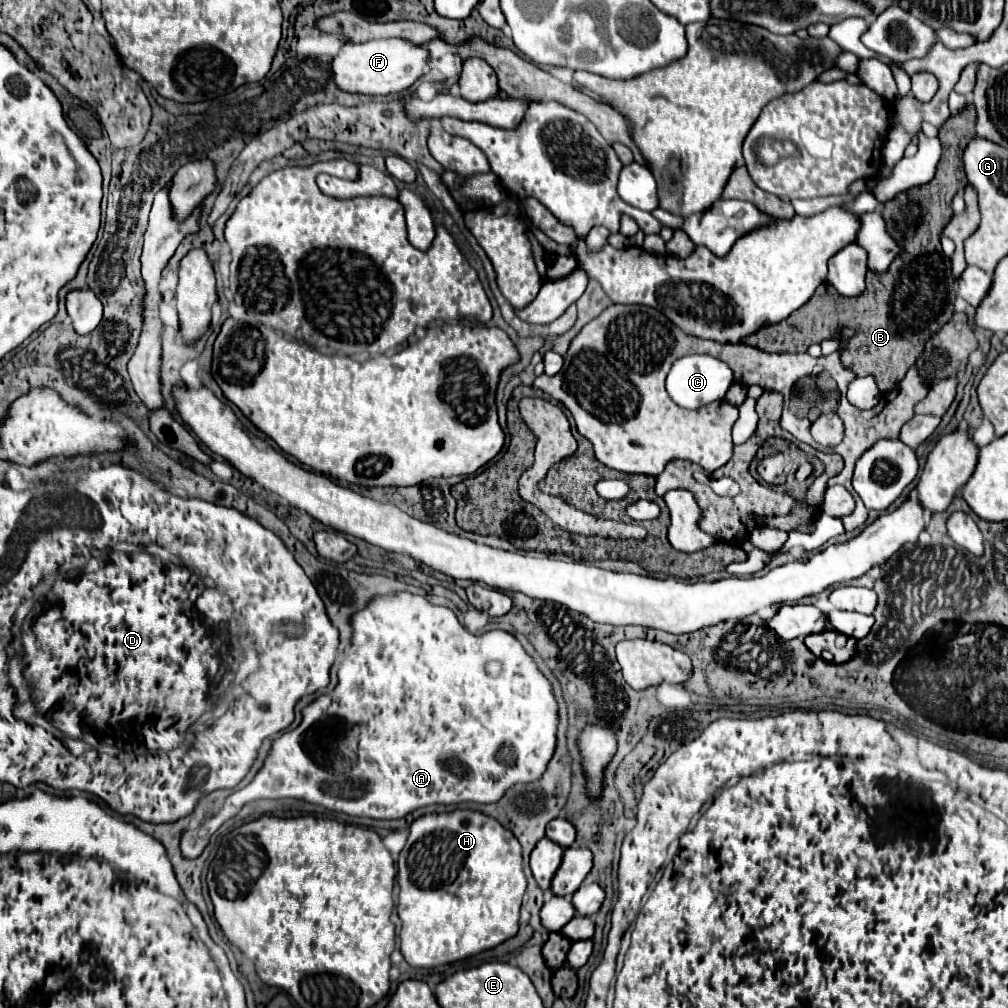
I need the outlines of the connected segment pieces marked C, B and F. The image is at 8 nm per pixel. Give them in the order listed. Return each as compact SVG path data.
M688 355L688 357L678 359L672 365L670 375L666 379L666 389L680 407L698 409L702 405L708 405L710 401L724 399L728 387L732 385L732 379L734 379L732 369L726 363L722 363L720 359L716 359L712 355Z
M972 103L950 115L938 133L942 143L942 159L934 179L926 185L902 191L884 203L882 219L886 221L888 233L900 243L900 255L890 263L886 273L868 271L866 289L856 297L842 297L830 283L822 283L812 299L796 309L788 319L762 327L760 331L744 337L742 343L758 347L766 353L796 353L804 351L812 343L840 337L844 327L854 327L858 333L850 337L840 351L842 365L852 369L858 377L874 375L882 393L894 389L894 385L904 377L906 369L910 369L910 365L922 355L926 341L938 333L954 313L956 283L950 271L950 259L942 253L940 235L944 225L952 219L954 195L958 189L966 187L962 153L976 137L974 125L976 111Z
M380 39L366 43L346 43L340 49L340 53L332 59L332 75L340 91L378 97L408 89L422 75L426 63L428 63L428 53L420 45L410 41Z

